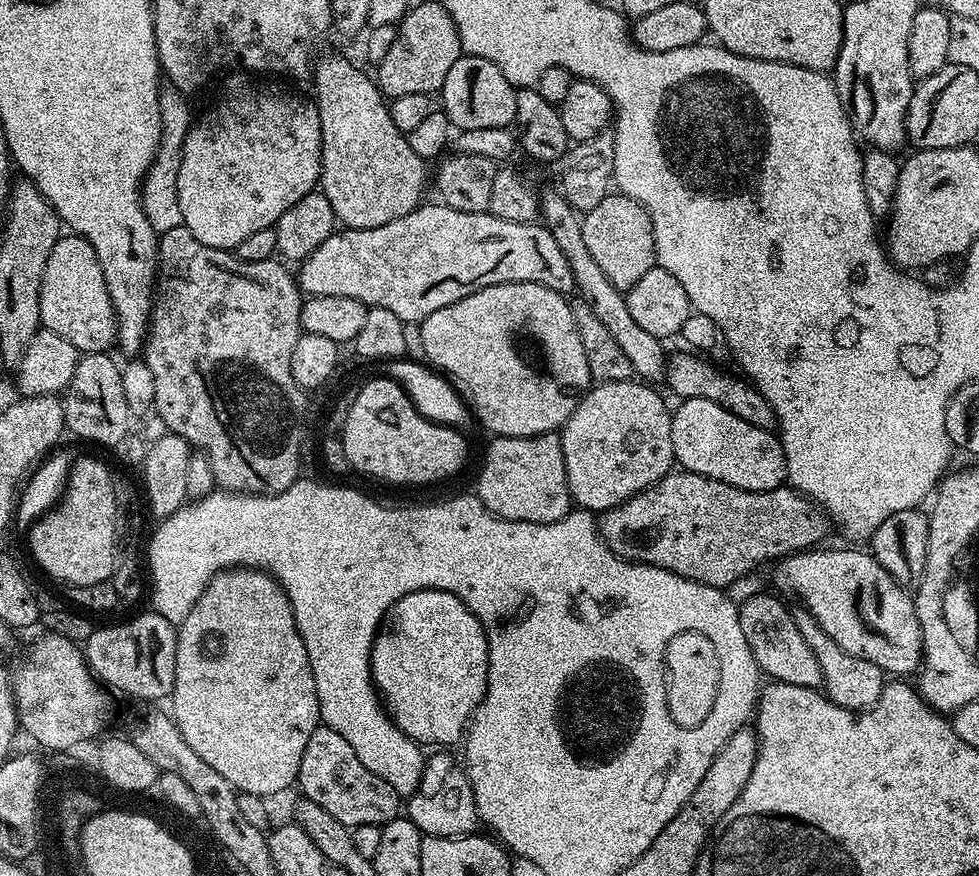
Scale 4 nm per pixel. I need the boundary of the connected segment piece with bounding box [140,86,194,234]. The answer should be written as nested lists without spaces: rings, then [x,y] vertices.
[[[168,86],[160,93],[160,117],[162,130],[160,131],[160,145],[156,151],[154,162],[150,166],[143,184],[140,186],[140,201],[142,210],[146,214],[146,222],[157,234],[166,230],[174,230],[183,225],[182,206],[178,206],[178,170],[182,170],[182,154],[188,129],[194,123],[194,115],[188,109],[185,93],[177,88]]]

